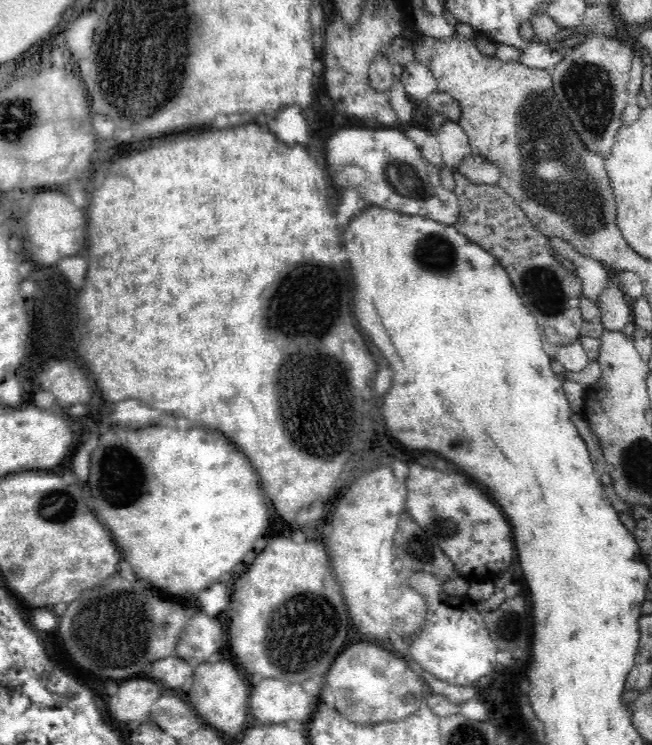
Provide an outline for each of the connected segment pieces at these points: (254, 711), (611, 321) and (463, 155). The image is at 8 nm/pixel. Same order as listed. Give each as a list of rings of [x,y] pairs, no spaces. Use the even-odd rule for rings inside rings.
[[[264,678],[258,686],[250,688],[250,718],[256,724],[276,726],[286,724],[286,720],[308,724],[314,712],[316,704],[310,702],[302,684]]]
[[[610,278],[604,294],[596,304],[602,312],[602,328],[606,332],[622,332],[628,322],[634,322],[632,302],[622,294],[616,278]]]
[[[448,122],[438,128],[436,132],[440,150],[444,154],[444,168],[452,170],[452,174],[460,172],[460,164],[472,156],[472,146],[470,146],[470,138],[464,132],[464,128],[458,122]]]

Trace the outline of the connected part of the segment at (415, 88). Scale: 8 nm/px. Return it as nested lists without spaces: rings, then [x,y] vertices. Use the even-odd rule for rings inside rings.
[[[414,56],[414,62],[404,66],[402,84],[406,88],[406,94],[418,102],[428,100],[428,96],[432,92],[436,92],[436,88],[438,88],[434,72],[428,66],[424,66],[424,62],[418,62],[416,56]]]

